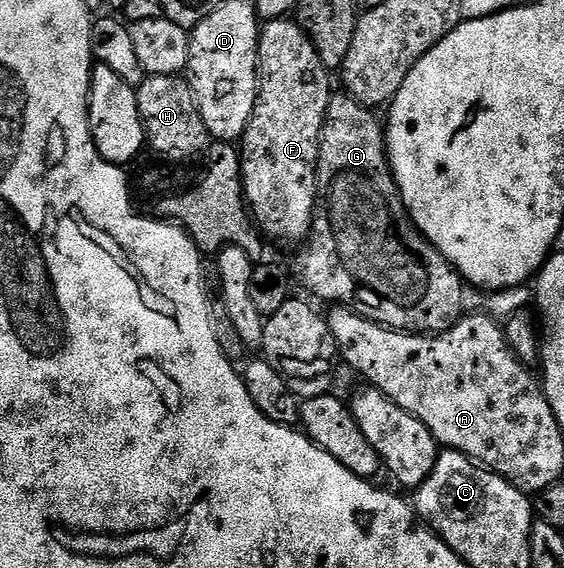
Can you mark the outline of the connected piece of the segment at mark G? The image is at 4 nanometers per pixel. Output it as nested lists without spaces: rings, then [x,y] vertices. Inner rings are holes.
[[[339,92],[334,95],[331,99],[331,103],[329,104],[329,108],[327,109],[327,119],[325,120],[325,124],[323,125],[323,135],[321,136],[321,144],[319,145],[319,176],[320,179],[327,180],[327,178],[335,178],[331,182],[331,191],[326,191],[325,201],[322,203],[321,209],[316,213],[315,216],[315,225],[311,227],[311,237],[307,239],[305,245],[302,247],[303,250],[303,258],[299,258],[295,262],[294,269],[297,271],[299,269],[299,274],[303,277],[303,282],[308,286],[309,289],[312,290],[313,293],[316,294],[319,298],[324,298],[327,301],[327,304],[338,304],[340,306],[349,306],[355,313],[360,314],[361,316],[365,316],[369,320],[373,320],[374,322],[379,322],[383,326],[389,326],[392,330],[397,330],[400,332],[410,332],[413,334],[444,334],[446,330],[449,328],[453,328],[459,322],[460,318],[464,317],[465,311],[463,308],[463,292],[465,289],[465,283],[462,278],[459,277],[458,272],[453,269],[453,267],[449,264],[449,260],[445,260],[445,256],[441,256],[441,252],[437,252],[437,248],[433,248],[433,244],[429,244],[429,240],[425,235],[420,232],[416,226],[411,223],[411,218],[407,214],[407,209],[405,208],[405,204],[401,200],[401,192],[397,188],[397,184],[395,183],[395,177],[391,175],[391,162],[387,159],[387,136],[385,133],[384,123],[381,121],[380,115],[379,118],[374,109],[370,106],[363,106],[356,98],[352,98],[350,94],[346,92]]]

